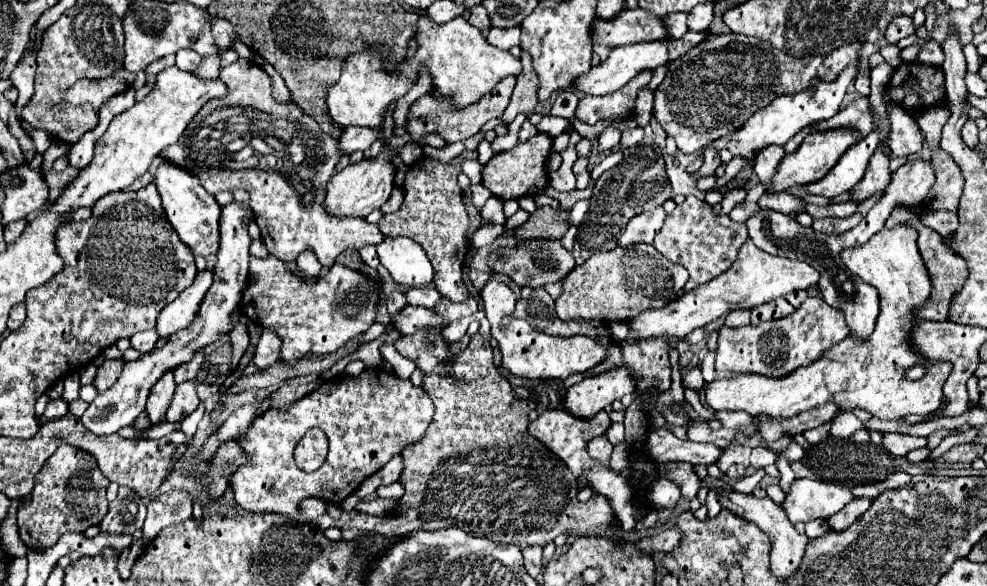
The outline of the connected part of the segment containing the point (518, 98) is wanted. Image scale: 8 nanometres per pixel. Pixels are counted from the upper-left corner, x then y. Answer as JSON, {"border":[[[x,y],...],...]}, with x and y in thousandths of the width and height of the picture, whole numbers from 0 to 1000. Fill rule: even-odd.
{"border":[[[530,90],[528,108],[530,108],[530,121],[524,131],[524,145],[522,145],[518,176],[508,200],[512,210],[518,210],[524,193],[540,189],[542,179],[544,179],[544,128],[542,128],[542,121],[538,114],[538,104],[532,90]]]}

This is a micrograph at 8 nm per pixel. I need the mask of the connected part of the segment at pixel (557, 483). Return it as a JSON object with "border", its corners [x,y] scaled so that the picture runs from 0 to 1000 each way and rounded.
{"border":[[[489,544],[483,572],[477,575],[475,592],[469,599],[469,606],[459,613],[459,626],[447,626],[453,613],[453,585],[447,578],[443,561],[422,565],[418,572],[406,575],[400,585],[400,596],[408,609],[414,609],[431,637],[427,660],[435,671],[437,684],[441,688],[441,708],[427,753],[410,763],[410,770],[406,773],[410,794],[406,824],[410,828],[410,845],[406,848],[404,869],[392,882],[378,882],[374,875],[364,872],[358,875],[356,886],[345,899],[350,923],[362,920],[364,913],[368,913],[368,906],[384,913],[410,913],[422,903],[447,906],[451,899],[465,899],[471,910],[532,937],[536,930],[552,933],[572,906],[585,916],[617,910],[619,889],[623,886],[623,869],[619,855],[615,869],[615,852],[607,848],[611,852],[611,865],[595,869],[595,862],[587,858],[585,848],[574,848],[574,814],[581,814],[579,807],[572,807],[576,800],[568,783],[564,783],[562,773],[558,773],[550,756],[546,756],[534,739],[536,684],[524,681],[520,674],[518,654],[504,640],[495,582],[495,548]]]}

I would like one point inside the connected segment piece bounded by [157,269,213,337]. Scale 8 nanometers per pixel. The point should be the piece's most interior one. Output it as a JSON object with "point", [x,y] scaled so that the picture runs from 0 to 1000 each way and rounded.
{"point":[179,536]}

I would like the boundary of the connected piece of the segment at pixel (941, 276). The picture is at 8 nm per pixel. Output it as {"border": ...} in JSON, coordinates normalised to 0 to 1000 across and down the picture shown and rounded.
{"border":[[[907,357],[907,360],[903,363],[903,370],[899,374],[899,384],[897,384],[897,387],[907,387],[907,384],[911,384],[911,381],[925,384],[925,387],[931,394],[931,411],[929,411],[929,418],[931,418],[933,439],[935,439],[935,445],[937,445],[937,456],[939,456],[939,462],[941,462],[943,483],[945,483],[945,497],[943,497],[941,510],[939,510],[933,524],[929,524],[929,531],[925,531],[925,548],[927,548],[927,551],[931,551],[931,548],[935,548],[935,544],[957,548],[957,544],[959,544],[959,531],[961,531],[964,507],[974,493],[974,486],[976,486],[976,480],[978,480],[978,473],[980,473],[978,445],[976,445],[972,435],[968,435],[961,422],[957,422],[955,411],[953,411],[953,401],[951,401],[947,391],[937,387],[937,384],[931,377],[931,367],[925,367],[925,363],[919,360],[919,357],[911,357],[911,360]]]}

